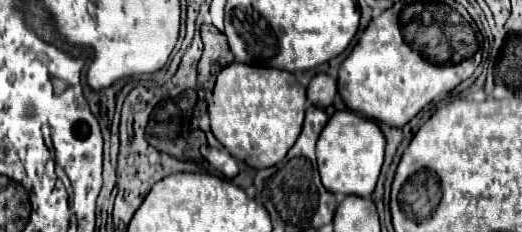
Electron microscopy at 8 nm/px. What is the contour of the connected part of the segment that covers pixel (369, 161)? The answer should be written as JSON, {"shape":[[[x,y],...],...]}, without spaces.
{"shape":[[[348,111],[334,113],[316,143],[318,171],[324,187],[332,193],[370,197],[384,161],[384,145],[384,135],[374,121]]]}

